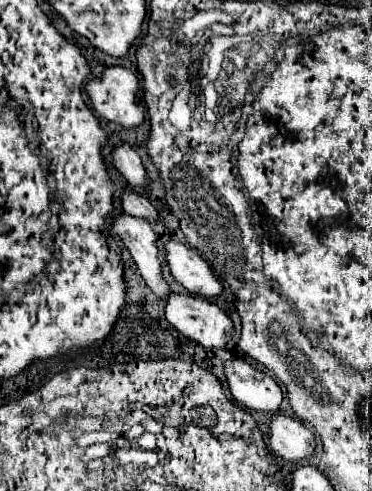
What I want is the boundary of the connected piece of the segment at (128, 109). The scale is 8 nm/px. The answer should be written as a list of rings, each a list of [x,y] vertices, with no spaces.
[[[122,66],[106,68],[100,78],[86,84],[86,92],[100,118],[124,128],[136,128],[144,122],[144,104],[138,96],[138,78]]]

